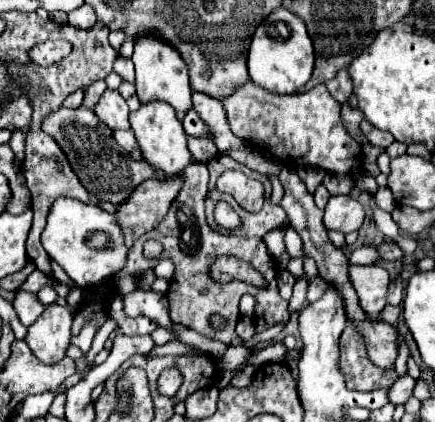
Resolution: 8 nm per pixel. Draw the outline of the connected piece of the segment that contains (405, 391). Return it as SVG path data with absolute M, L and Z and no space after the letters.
M409 375L399 377L397 383L391 385L391 389L389 389L389 399L391 399L391 403L393 403L393 405L395 405L395 403L405 403L405 401L413 395L415 383L417 383L417 381L415 381L413 377L409 377Z

